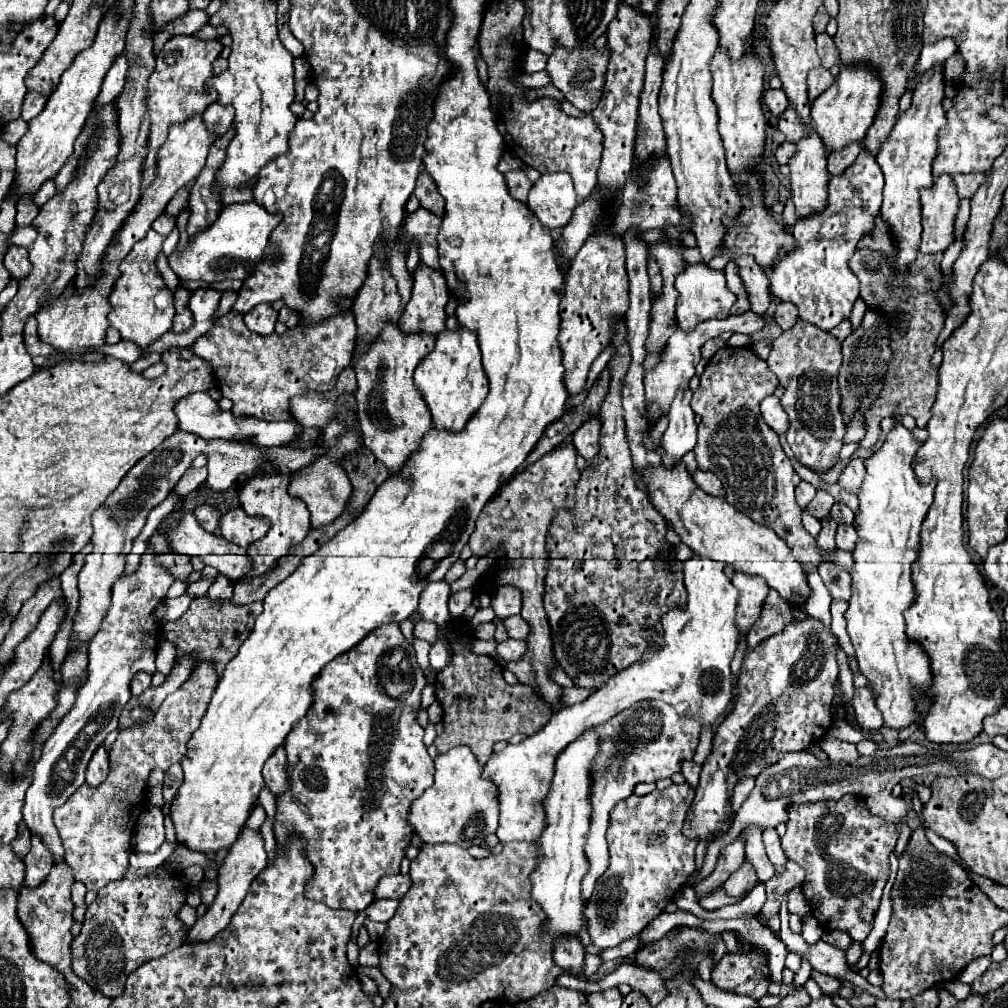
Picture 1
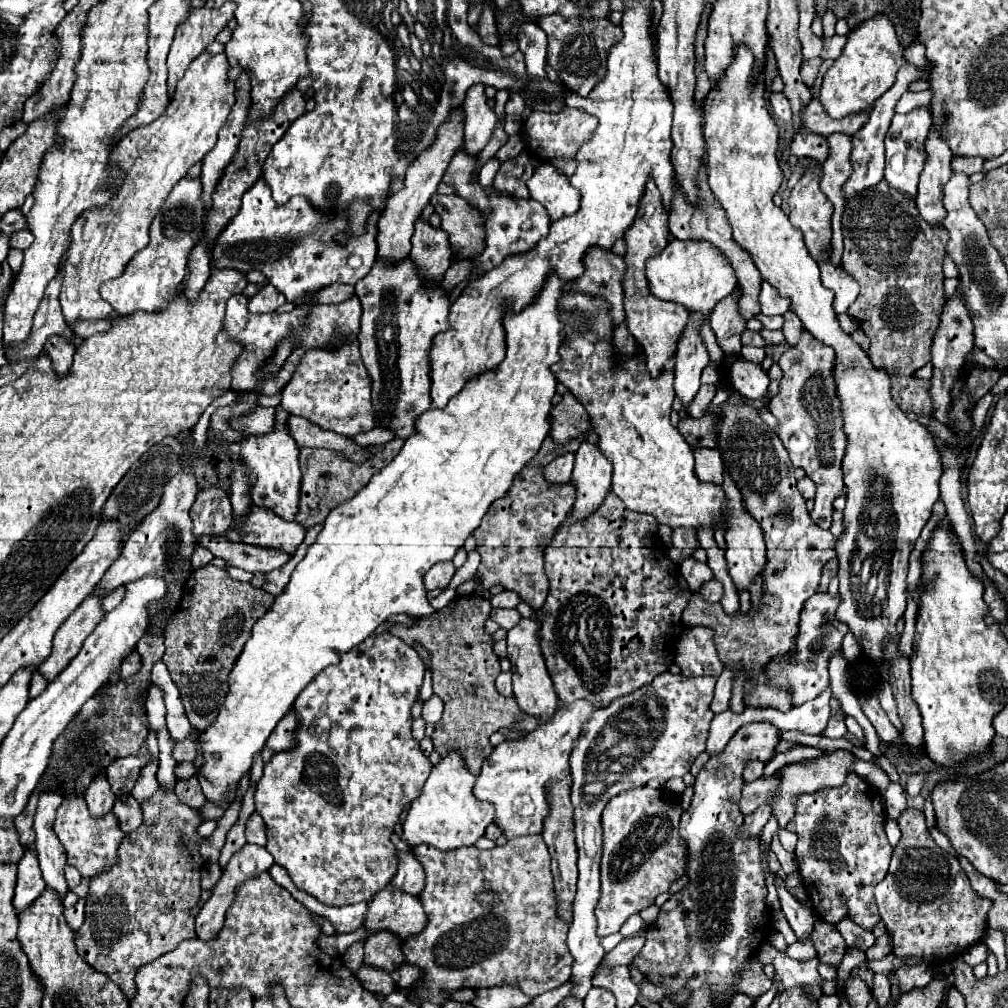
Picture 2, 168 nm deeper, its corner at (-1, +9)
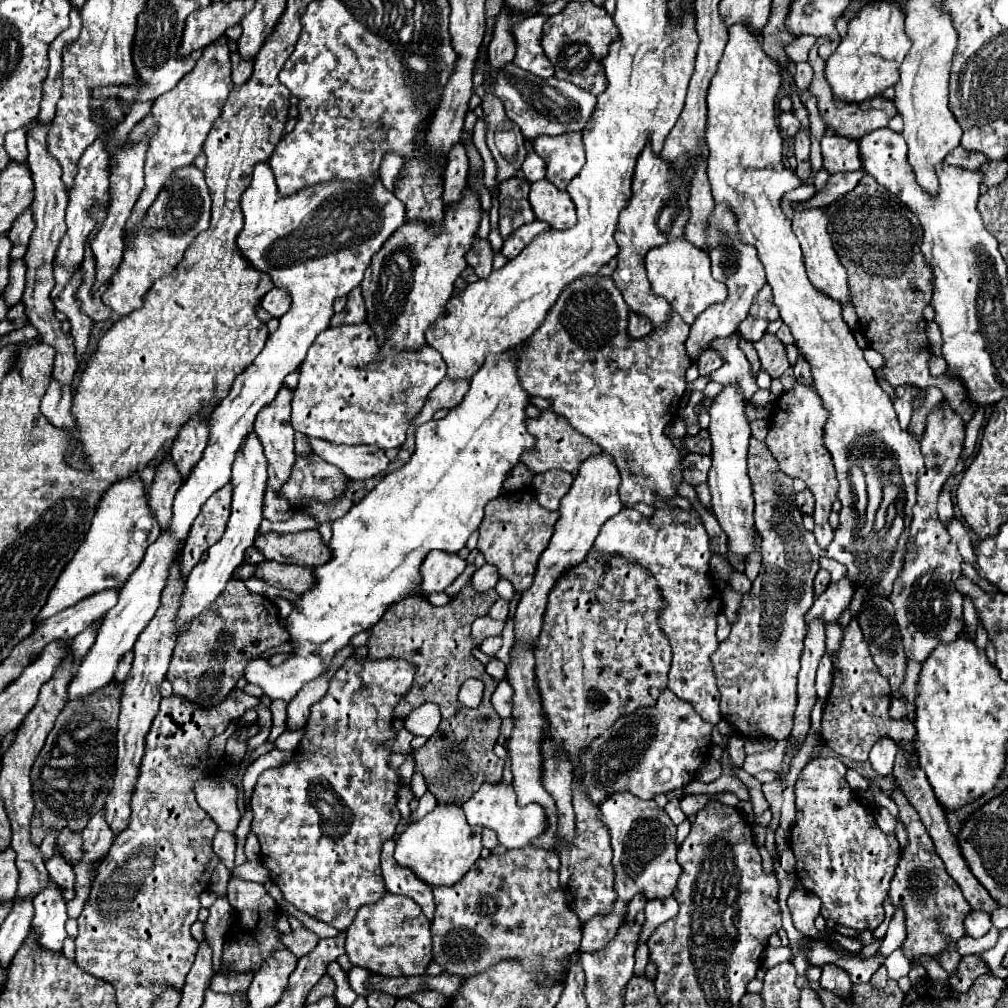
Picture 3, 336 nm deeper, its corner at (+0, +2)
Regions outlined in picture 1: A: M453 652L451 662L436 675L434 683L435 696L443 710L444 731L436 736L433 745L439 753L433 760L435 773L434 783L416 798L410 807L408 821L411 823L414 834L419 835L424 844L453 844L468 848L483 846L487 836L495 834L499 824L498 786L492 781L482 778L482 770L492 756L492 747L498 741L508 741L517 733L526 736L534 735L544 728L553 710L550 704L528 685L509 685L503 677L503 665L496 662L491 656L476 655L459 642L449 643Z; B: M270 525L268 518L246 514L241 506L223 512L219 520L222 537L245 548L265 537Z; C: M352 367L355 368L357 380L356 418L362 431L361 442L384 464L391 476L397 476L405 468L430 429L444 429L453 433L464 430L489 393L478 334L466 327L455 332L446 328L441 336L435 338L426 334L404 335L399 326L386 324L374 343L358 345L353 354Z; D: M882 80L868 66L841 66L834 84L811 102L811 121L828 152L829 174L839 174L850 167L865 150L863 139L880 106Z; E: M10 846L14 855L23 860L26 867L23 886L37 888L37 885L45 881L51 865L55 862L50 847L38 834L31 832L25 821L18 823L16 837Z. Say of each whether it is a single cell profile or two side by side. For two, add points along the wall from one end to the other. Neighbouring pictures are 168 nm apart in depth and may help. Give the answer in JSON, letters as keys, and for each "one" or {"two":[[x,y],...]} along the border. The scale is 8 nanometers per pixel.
{"A":{"two":[[439,754],[454,746],[466,744],[483,766]]},"B":"one","C":{"two":[[436,338],[433,348],[415,366],[412,373],[413,383],[429,411],[433,427]]},"D":{"two":[[862,144],[860,142],[850,143],[843,149],[828,153]]},"E":{"two":[[31,832],[30,849],[23,859]]}}

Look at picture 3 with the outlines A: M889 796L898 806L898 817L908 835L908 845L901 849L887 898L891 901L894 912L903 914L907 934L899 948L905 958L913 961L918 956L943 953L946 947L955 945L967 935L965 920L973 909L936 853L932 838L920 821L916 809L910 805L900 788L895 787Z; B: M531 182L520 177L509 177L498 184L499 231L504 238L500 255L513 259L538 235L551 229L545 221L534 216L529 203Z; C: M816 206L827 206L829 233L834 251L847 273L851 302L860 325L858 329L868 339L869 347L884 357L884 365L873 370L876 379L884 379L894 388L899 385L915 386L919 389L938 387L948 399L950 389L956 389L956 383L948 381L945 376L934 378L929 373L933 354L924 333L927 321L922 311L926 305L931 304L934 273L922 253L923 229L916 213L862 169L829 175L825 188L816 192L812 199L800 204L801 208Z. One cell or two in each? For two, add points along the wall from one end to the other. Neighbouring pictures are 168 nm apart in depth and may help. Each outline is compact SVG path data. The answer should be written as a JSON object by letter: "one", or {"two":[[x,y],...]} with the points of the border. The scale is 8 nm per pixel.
{"A":"one","B":{"two":[[536,219],[525,222],[504,239]]},"C":{"two":[[865,173],[857,184],[827,206]]}}

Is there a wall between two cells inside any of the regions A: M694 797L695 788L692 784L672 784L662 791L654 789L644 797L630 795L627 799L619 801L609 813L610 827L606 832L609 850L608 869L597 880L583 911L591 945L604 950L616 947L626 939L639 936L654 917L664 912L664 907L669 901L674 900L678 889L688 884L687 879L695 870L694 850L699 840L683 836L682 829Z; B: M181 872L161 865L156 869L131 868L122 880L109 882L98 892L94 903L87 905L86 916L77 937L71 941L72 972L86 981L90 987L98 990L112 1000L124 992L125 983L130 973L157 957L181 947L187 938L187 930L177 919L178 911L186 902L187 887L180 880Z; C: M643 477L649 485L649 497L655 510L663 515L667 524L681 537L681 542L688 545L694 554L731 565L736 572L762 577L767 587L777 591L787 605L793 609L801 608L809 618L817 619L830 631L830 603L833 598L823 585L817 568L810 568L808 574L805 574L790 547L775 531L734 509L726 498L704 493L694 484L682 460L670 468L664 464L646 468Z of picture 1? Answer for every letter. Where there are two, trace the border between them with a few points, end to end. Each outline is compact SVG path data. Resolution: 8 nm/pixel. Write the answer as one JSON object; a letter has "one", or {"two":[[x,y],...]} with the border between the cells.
{"A":"one","B":"one","C":{"two":[[807,574],[806,578],[811,589],[811,595],[805,603],[803,610]]}}

